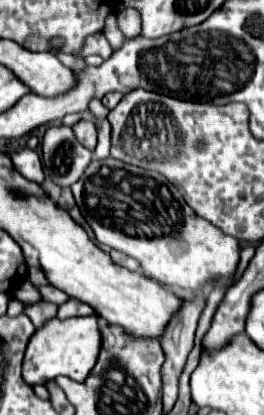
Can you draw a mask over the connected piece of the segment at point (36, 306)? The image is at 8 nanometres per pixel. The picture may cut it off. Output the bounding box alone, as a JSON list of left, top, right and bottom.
[25,300,57,326]

